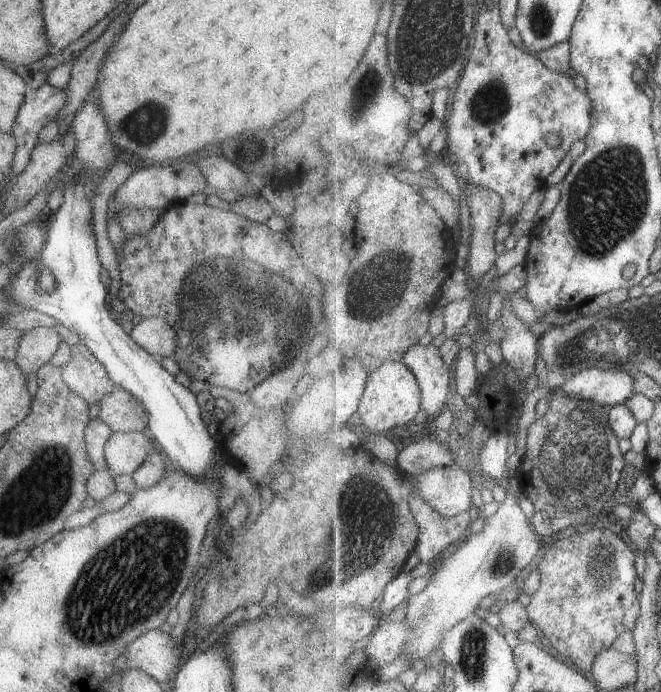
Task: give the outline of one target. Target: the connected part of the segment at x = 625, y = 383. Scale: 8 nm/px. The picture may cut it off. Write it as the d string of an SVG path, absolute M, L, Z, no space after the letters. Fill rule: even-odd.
M592 367L581 370L562 384L563 392L612 408L625 403L635 394L635 378L626 371L602 370Z

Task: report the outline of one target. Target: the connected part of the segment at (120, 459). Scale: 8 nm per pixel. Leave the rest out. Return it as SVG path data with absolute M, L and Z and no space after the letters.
M113 431L104 445L104 460L112 475L131 475L153 448L147 436L138 431Z

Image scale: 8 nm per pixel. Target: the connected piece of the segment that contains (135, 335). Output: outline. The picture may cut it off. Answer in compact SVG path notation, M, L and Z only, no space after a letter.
M161 317L140 319L129 333L135 345L154 358L169 357L177 346L175 330Z

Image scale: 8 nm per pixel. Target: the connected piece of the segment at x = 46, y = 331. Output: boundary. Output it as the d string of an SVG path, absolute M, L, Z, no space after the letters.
M50 327L31 328L27 332L21 331L13 362L21 370L23 378L36 373L43 364L48 363L61 341L59 334Z

